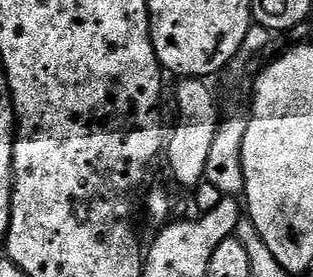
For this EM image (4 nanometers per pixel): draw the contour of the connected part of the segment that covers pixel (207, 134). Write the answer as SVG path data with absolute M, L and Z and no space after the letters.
M185 77L178 83L181 83L177 87L178 119L167 135L167 159L169 155L169 171L174 181L181 187L195 189L205 182L207 156L211 153L211 145L215 145L219 126L219 103L217 107L217 99L204 79Z

